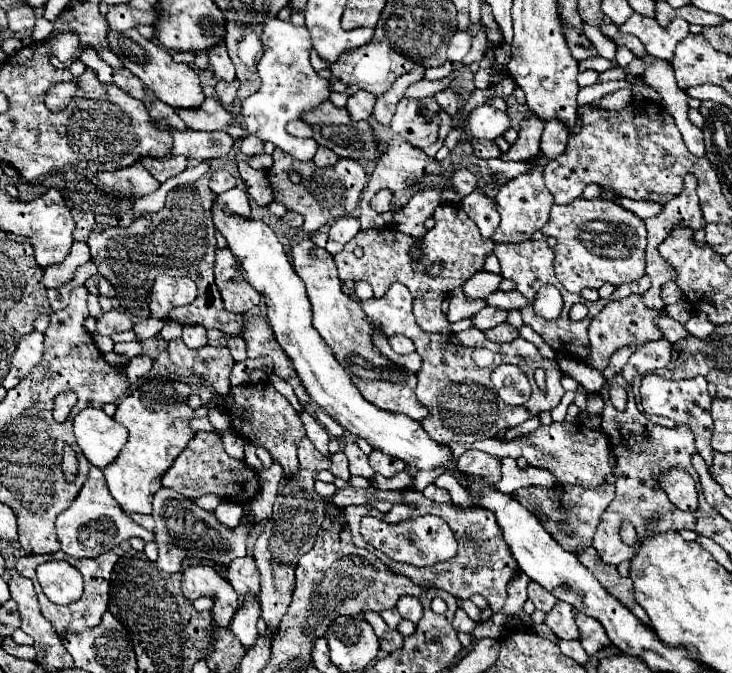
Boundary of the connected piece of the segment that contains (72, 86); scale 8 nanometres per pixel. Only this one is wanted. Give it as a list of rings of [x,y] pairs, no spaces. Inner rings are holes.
[[[66,82],[66,84],[56,84],[50,88],[50,92],[46,92],[46,106],[52,110],[52,112],[58,112],[62,108],[68,106],[70,98],[74,96],[76,92],[76,82]]]

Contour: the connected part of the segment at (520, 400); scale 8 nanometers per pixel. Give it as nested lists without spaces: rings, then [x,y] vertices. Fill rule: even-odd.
[[[500,364],[498,368],[494,368],[492,382],[506,404],[522,406],[531,396],[531,386],[526,380],[526,374],[514,364]]]

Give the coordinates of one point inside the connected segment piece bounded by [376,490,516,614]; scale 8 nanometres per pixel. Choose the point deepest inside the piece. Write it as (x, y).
(483, 565)

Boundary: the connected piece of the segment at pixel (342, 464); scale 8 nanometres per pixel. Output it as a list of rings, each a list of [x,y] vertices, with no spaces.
[[[336,452],[332,454],[332,466],[330,466],[330,472],[342,480],[350,480],[351,474],[348,472],[348,460],[346,460],[346,454],[344,452]]]

